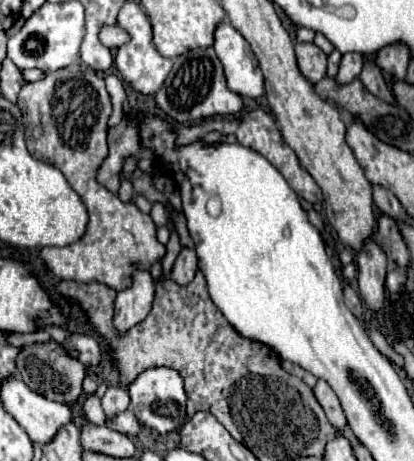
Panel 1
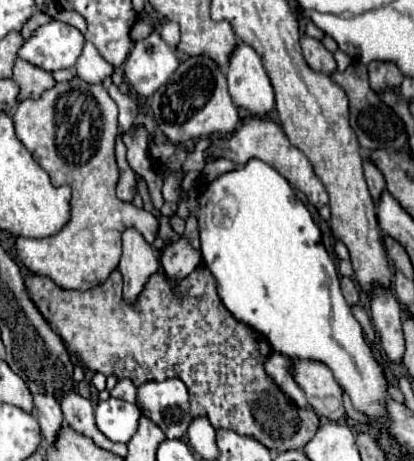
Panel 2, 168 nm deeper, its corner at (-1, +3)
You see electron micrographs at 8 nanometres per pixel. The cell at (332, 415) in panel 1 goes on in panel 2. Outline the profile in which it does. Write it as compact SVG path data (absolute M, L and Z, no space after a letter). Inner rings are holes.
M289 359L291 375L295 383L307 395L309 405L319 417L329 421L339 421L345 417L341 387L337 385L331 369L325 363L309 359Z

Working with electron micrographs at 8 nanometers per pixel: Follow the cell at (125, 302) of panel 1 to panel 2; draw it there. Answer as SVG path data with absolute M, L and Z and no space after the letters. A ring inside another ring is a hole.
M127 227L121 233L123 241L123 257L119 261L119 271L123 275L123 297L127 301L135 301L139 291L143 291L143 283L159 271L157 251L143 239L143 235L135 227Z

